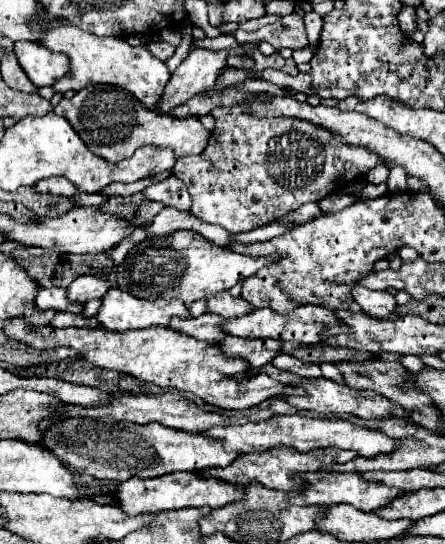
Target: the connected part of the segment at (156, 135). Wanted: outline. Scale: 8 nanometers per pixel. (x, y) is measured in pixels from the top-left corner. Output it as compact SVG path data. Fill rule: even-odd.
M87 86L87 88L79 90L73 98L63 98L57 106L51 106L47 102L47 108L43 110L43 114L47 110L53 110L55 114L65 116L69 120L69 124L73 126L73 130L79 134L79 138L83 138L83 142L87 144L87 148L95 156L105 158L107 162L119 162L123 158L129 158L129 156L133 156L133 152L139 146L147 146L147 144L171 146L171 150L175 152L177 158L181 158L181 154L183 156L197 156L197 154L201 154L205 150L207 140L211 136L211 132L207 128L203 128L203 124L197 118L193 118L193 116L189 116L189 118L173 118L169 114L151 112L131 92L119 90L119 86Z

